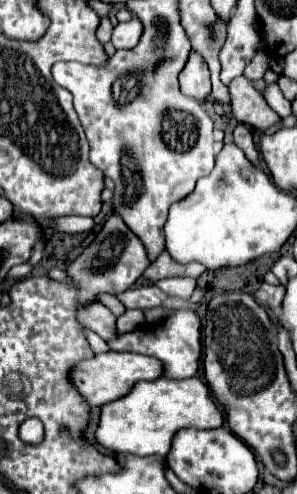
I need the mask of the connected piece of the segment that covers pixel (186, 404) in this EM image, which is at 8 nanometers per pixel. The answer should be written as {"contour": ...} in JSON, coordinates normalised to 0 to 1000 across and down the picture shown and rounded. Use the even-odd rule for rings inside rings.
{"contour":[[[535,763],[522,771],[475,771],[455,775],[448,787],[414,800],[407,808],[387,808],[380,816],[354,816],[340,824],[340,840],[333,840],[333,856],[320,868],[320,893],[360,909],[394,917],[441,917],[461,925],[502,925],[502,921],[542,921],[556,925],[569,917],[576,905],[576,889],[582,881],[616,868],[616,864],[657,864],[657,868],[724,868],[744,864],[758,852],[751,832],[731,824],[724,808],[704,800],[704,787],[690,779],[690,771],[677,763],[636,763],[636,767],[562,767],[562,763]]]}

